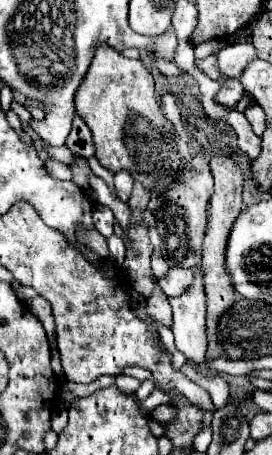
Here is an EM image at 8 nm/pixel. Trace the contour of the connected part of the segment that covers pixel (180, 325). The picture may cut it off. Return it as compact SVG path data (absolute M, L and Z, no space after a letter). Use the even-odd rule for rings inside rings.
M192 267L194 281L180 295L170 297L174 311L174 337L176 349L182 351L188 359L200 363L206 357L206 293L204 293L204 275L202 267Z

